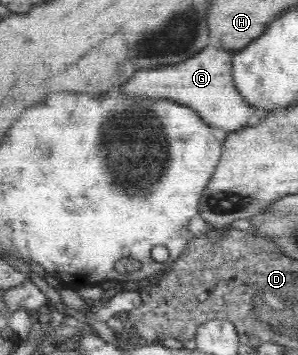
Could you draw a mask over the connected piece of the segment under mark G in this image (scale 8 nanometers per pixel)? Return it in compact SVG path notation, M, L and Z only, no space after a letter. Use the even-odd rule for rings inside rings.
M214 43L178 66L140 71L134 75L130 85L118 90L129 95L150 95L157 99L170 99L193 109L208 127L219 127L231 133L254 115L254 111L246 108L234 90L234 83L231 82L231 57L231 51L224 51Z

